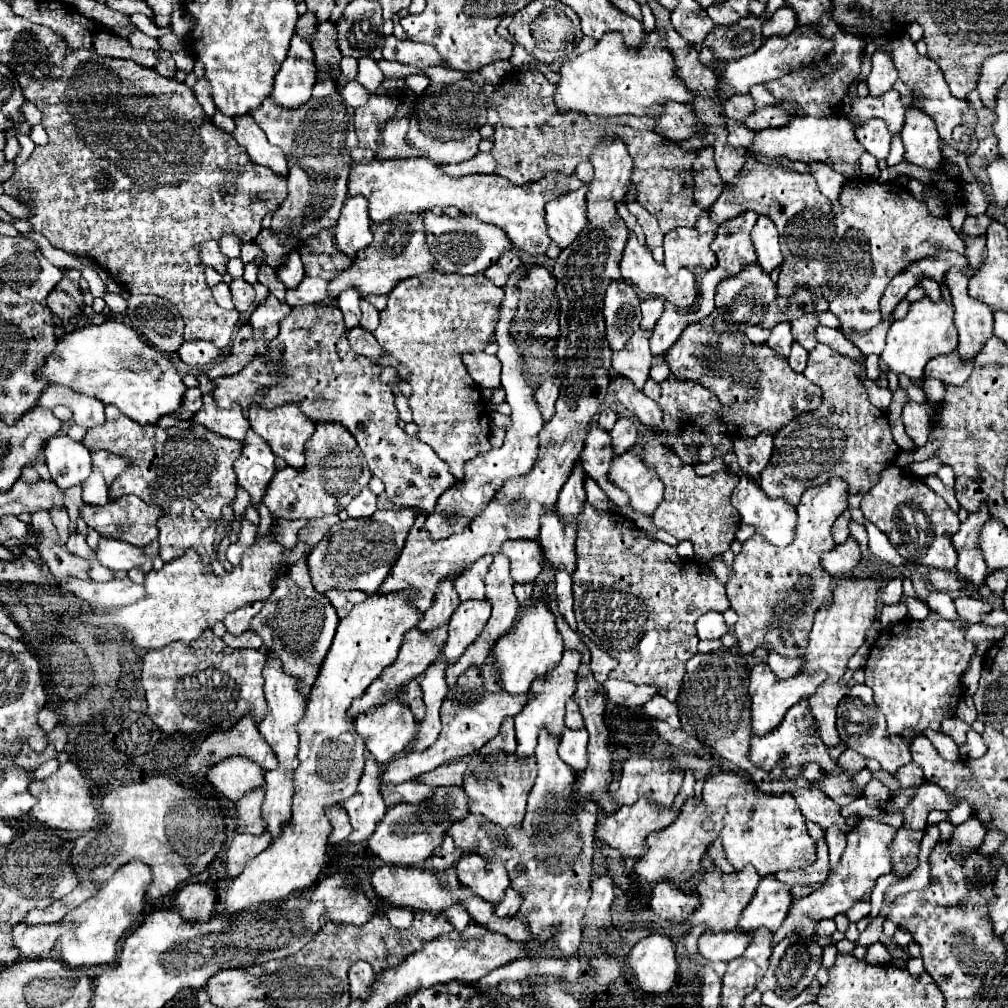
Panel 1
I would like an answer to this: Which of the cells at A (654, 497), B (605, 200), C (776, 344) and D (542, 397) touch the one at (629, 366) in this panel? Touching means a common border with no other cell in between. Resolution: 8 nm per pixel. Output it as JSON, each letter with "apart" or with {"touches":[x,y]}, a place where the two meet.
{"A":"apart","B":{"touches":[610,365]},"C":"apart","D":"apart"}

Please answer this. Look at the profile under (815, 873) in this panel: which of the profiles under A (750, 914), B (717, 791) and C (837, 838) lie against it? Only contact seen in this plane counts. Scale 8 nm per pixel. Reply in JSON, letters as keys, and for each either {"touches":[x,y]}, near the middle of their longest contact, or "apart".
{"A":{"touches":[780,881]},"B":{"touches":[800,868]},"C":{"touches":[828,854]}}

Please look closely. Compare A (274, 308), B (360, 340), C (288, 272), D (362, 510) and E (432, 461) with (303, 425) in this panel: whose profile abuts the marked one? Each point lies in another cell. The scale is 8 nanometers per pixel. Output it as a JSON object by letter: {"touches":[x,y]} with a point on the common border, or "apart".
{"A":"apart","B":"apart","C":"apart","D":"apart","E":{"touches":[283,405]}}

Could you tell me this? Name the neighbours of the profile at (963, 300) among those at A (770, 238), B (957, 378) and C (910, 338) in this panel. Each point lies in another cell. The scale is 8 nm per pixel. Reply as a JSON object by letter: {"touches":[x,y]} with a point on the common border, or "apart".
{"A":"apart","B":{"touches":[962,357]},"C":{"touches":[955,324]}}

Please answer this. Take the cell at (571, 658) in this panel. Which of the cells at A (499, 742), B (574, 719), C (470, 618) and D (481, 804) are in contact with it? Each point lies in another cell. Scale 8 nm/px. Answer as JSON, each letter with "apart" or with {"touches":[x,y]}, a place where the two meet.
{"A":{"touches":[515,735]},"B":{"touches":[564,711]},"C":"apart","D":{"touches":[522,758]}}

